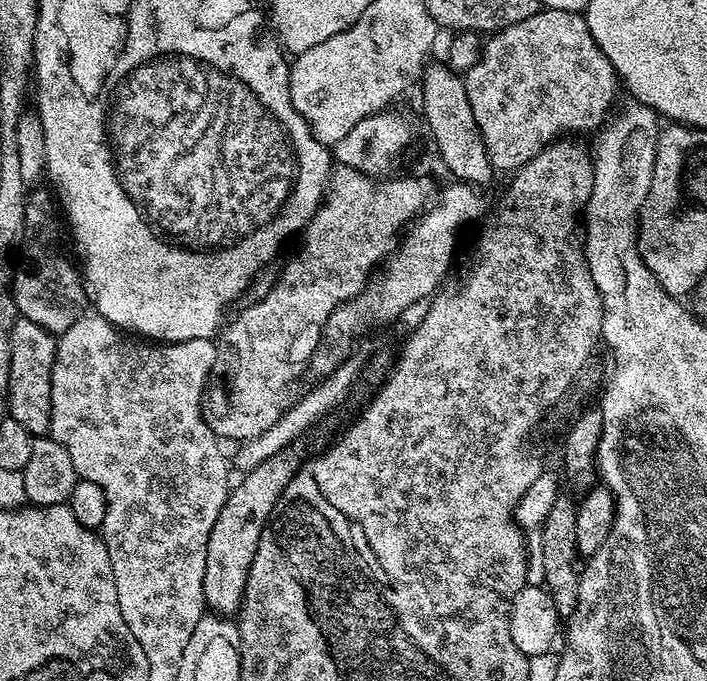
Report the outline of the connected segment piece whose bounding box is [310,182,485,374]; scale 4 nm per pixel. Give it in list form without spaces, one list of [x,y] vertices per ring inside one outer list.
[[[452,182],[441,194],[440,201],[438,196],[431,207],[416,217],[411,227],[403,233],[400,243],[388,257],[382,271],[371,281],[363,294],[347,304],[340,304],[332,311],[324,327],[324,335],[320,337],[320,344],[311,358],[310,368],[322,372],[321,374],[332,373],[353,355],[352,343],[367,328],[372,328],[375,324],[388,324],[391,320],[399,321],[410,306],[427,301],[441,287],[439,284],[443,282],[444,275],[452,264],[452,255],[460,244],[460,235],[463,234],[464,228],[470,227],[476,219],[479,221],[485,215],[484,196],[480,192],[483,191],[479,187]]]

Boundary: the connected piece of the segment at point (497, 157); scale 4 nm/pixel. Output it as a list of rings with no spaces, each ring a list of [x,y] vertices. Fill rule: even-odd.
[[[544,8],[538,14],[534,14],[530,18],[526,18],[522,22],[518,22],[514,26],[506,26],[505,28],[500,29],[499,32],[493,32],[483,41],[482,51],[480,54],[480,60],[473,68],[468,69],[467,72],[463,73],[462,79],[464,85],[466,86],[466,94],[470,98],[470,110],[474,110],[474,122],[478,122],[478,130],[482,134],[484,139],[484,145],[488,151],[488,157],[492,160],[493,169],[500,170],[500,168],[509,168],[509,170],[515,170],[522,167],[526,162],[530,162],[530,158],[534,158],[546,144],[551,144],[554,138],[563,137],[565,134],[580,134],[576,132],[592,132],[595,133],[597,129],[601,127],[609,119],[610,113],[613,111],[612,108],[612,99],[616,96],[616,84],[618,88],[618,77],[616,72],[612,68],[611,62],[606,58],[606,54],[602,54],[602,50],[598,46],[598,42],[594,42],[594,34],[590,34],[590,26],[588,25],[587,19],[581,13],[578,12],[567,12],[566,10],[554,10],[553,8]]]

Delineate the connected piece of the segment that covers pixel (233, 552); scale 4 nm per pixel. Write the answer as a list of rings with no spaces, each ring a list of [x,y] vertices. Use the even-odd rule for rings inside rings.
[[[292,448],[284,449],[272,455],[266,462],[249,469],[240,484],[229,491],[227,500],[222,506],[222,514],[218,514],[218,522],[214,522],[214,530],[210,532],[210,546],[206,546],[206,578],[204,579],[204,603],[215,615],[232,618],[239,613],[240,603],[244,601],[244,587],[250,570],[250,562],[254,562],[254,554],[258,550],[258,538],[262,538],[262,530],[271,518],[274,506],[277,505],[282,491],[300,468],[302,456]]]

